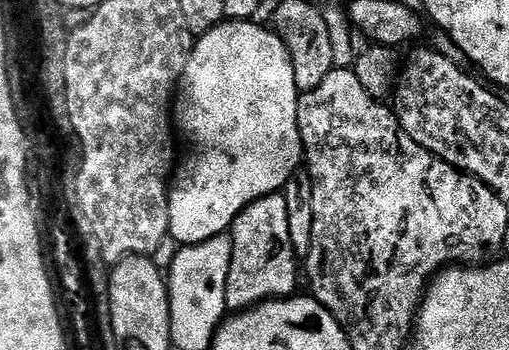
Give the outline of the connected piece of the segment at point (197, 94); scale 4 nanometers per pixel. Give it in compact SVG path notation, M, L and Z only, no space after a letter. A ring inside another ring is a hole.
M225 20L210 32L199 35L191 47L188 63L184 69L184 77L178 86L178 97L174 102L174 126L184 137L188 145L188 154L179 163L174 177L170 182L168 191L168 207L170 208L170 224L168 232L171 241L176 241L180 246L193 246L199 242L205 242L211 238L221 237L225 232L231 231L232 221L238 217L248 205L267 194L279 194L283 191L284 185L294 176L296 170L301 169L304 157L304 145L300 142L298 132L298 104L302 91L294 84L294 64L290 60L290 52L286 52L286 44L282 44L280 37L276 35L275 29L264 26L255 26L255 21L233 22Z

